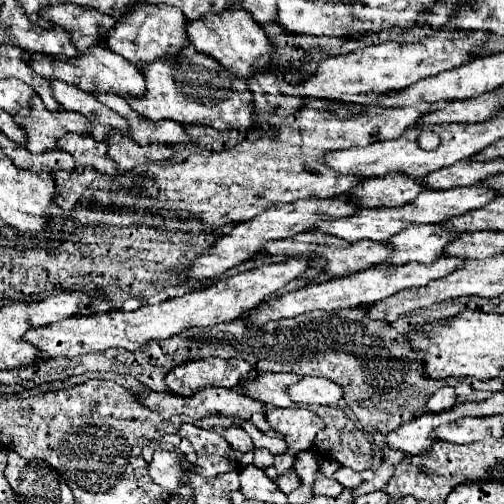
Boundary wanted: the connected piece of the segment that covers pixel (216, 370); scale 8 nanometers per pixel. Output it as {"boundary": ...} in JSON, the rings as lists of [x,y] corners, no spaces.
{"boundary":[[[195,359],[167,373],[167,387],[183,397],[191,397],[201,387],[235,389],[251,371],[251,365],[239,359]]]}

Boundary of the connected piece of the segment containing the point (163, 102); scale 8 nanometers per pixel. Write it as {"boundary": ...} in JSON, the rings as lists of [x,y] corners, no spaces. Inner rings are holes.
{"boundary":[[[189,45],[183,53],[179,53],[169,61],[141,64],[138,67],[145,77],[147,95],[143,95],[141,99],[129,97],[127,102],[133,110],[147,119],[153,121],[171,119],[181,125],[209,125],[219,131],[237,129],[243,133],[257,127],[253,93],[249,89],[231,89],[231,87],[245,87],[245,81],[235,79],[213,57],[207,57],[205,53],[197,53],[193,45]],[[199,83],[207,83],[207,85],[199,85]]]}

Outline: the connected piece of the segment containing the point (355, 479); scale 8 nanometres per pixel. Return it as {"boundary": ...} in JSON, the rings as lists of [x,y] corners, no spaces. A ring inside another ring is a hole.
{"boundary":[[[339,467],[333,475],[335,481],[339,481],[343,487],[357,487],[361,483],[361,475],[349,467]]]}

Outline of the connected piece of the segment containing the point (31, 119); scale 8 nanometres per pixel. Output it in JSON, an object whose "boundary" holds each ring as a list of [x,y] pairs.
{"boundary":[[[33,97],[31,115],[15,121],[27,131],[27,149],[31,153],[47,153],[49,149],[57,149],[57,137],[63,137],[69,131],[79,131],[83,135],[89,133],[89,123],[85,123],[85,117],[73,111],[49,111],[39,97]]]}

